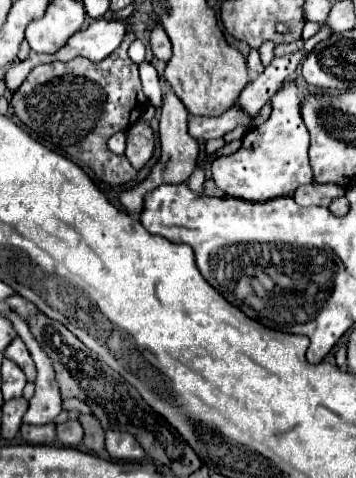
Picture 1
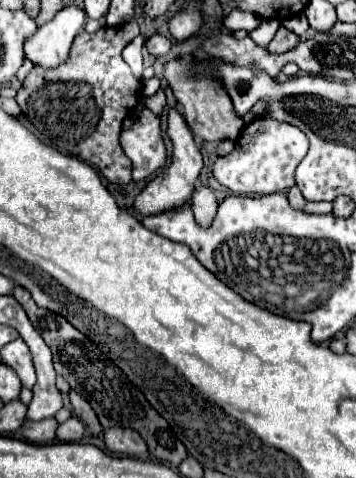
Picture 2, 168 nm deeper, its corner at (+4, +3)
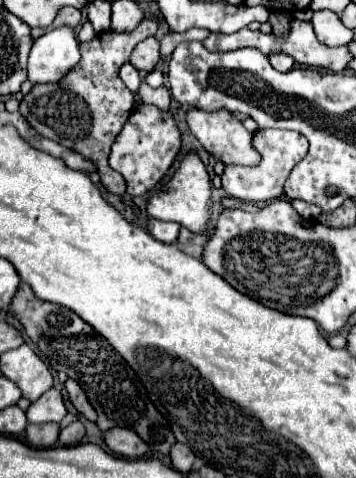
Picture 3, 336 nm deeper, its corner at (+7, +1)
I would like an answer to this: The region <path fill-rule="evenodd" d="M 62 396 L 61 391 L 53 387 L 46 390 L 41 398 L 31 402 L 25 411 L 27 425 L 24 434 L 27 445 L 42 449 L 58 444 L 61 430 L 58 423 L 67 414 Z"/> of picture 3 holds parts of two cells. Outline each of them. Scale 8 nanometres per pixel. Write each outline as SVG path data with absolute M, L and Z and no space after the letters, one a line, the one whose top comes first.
M59 389L46 390L41 398L31 402L28 410L25 411L27 423L43 424L47 422L59 423L67 414L63 401L63 395Z
M47 422L43 424L27 423L24 431L27 445L34 448L55 447L58 444L58 435L60 427L58 423Z

